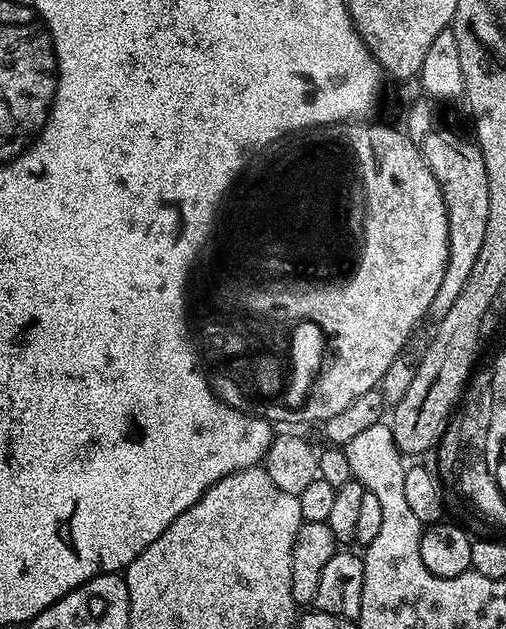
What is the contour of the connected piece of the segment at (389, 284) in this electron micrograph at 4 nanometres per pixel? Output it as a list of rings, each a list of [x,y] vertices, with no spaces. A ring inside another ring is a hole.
[[[362,122],[360,127],[354,128],[354,132],[350,132],[347,140],[353,142],[354,148],[358,148],[358,156],[362,156],[362,172],[366,172],[366,196],[370,196],[370,224],[366,224],[366,260],[362,260],[362,272],[358,272],[358,276],[354,276],[354,284],[346,284],[346,288],[330,288],[330,292],[321,292],[320,298],[313,300],[310,304],[310,313],[320,316],[332,331],[338,332],[338,360],[334,360],[334,368],[330,368],[330,372],[327,372],[322,384],[318,386],[318,392],[314,392],[314,400],[310,400],[310,409],[306,411],[306,422],[316,422],[316,420],[325,422],[328,418],[332,418],[332,414],[340,414],[340,410],[346,410],[352,402],[356,402],[356,398],[360,398],[360,394],[368,394],[381,385],[388,366],[392,366],[392,362],[397,356],[403,355],[405,348],[402,347],[405,346],[406,339],[413,334],[414,327],[421,322],[422,316],[424,320],[424,317],[429,313],[432,298],[436,298],[436,290],[440,290],[440,282],[444,278],[444,270],[448,262],[448,214],[444,206],[444,198],[440,194],[440,186],[436,182],[432,170],[428,170],[420,150],[410,139],[405,144],[390,142],[391,125],[389,123],[370,123],[374,122]]]

